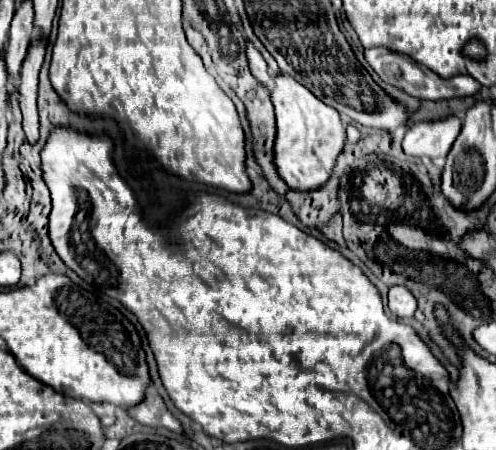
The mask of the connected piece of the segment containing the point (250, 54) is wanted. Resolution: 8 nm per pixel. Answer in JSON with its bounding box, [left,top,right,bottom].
[245,37,271,89]

